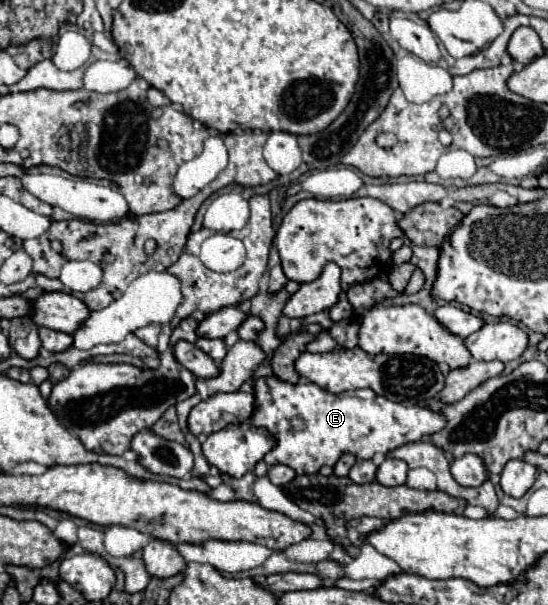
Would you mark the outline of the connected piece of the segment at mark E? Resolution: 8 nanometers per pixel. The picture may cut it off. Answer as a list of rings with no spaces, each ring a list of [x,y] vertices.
[[[257,377],[253,383],[253,395],[255,403],[259,403],[259,411],[251,415],[251,425],[265,427],[277,441],[263,461],[267,465],[289,465],[297,475],[317,473],[323,465],[333,467],[345,453],[351,453],[357,459],[371,459],[375,453],[387,455],[405,443],[441,431],[447,423],[443,415],[429,407],[393,403],[371,389],[333,395],[307,381],[289,385],[275,377]]]

